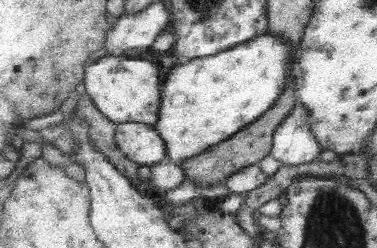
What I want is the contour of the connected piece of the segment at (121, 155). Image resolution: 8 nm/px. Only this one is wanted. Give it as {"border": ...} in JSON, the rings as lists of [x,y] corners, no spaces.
{"border":[[[89,99],[78,102],[75,112],[79,117],[83,117],[89,123],[91,129],[91,141],[102,152],[108,160],[129,180],[139,180],[140,165],[132,162],[130,158],[118,147],[116,141],[117,125],[113,123],[105,114],[102,114]]]}

